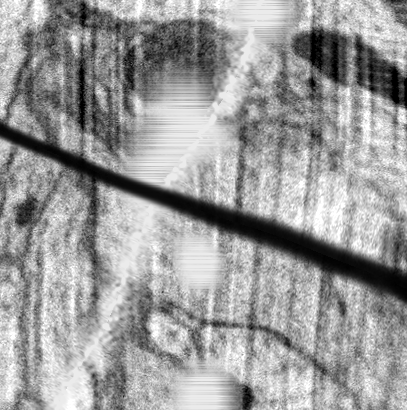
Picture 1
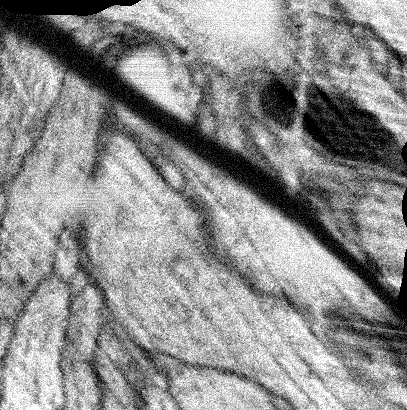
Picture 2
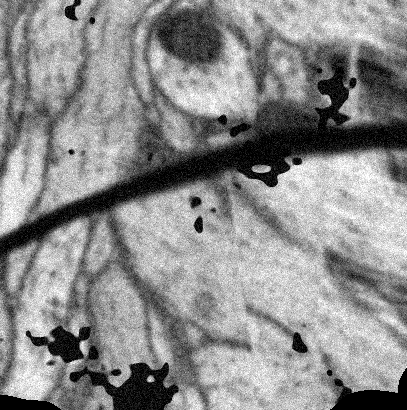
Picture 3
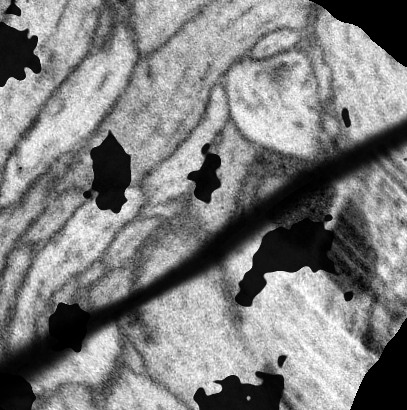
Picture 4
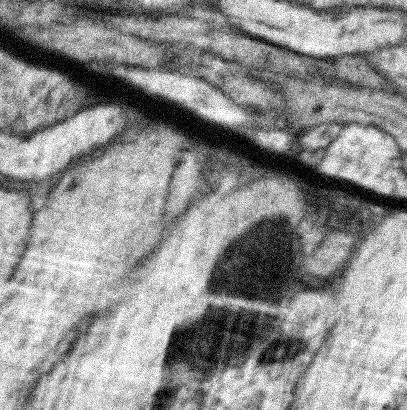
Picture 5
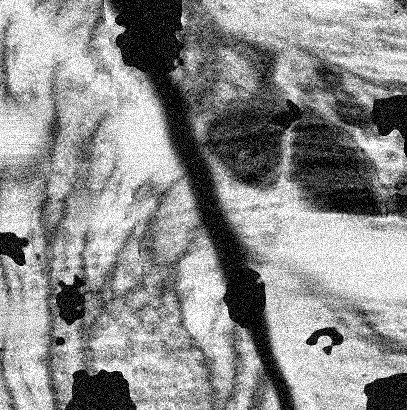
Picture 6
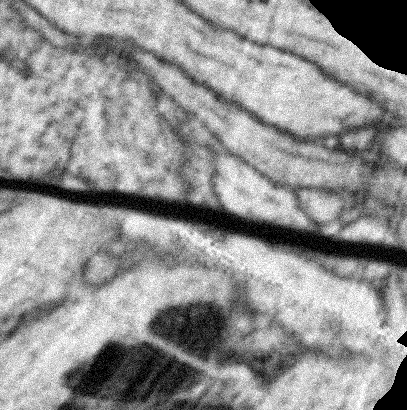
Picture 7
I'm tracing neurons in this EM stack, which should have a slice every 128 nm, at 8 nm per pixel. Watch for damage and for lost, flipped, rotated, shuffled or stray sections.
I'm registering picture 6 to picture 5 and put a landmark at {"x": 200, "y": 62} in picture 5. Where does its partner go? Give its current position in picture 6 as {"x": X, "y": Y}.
{"x": 68, "y": 241}

